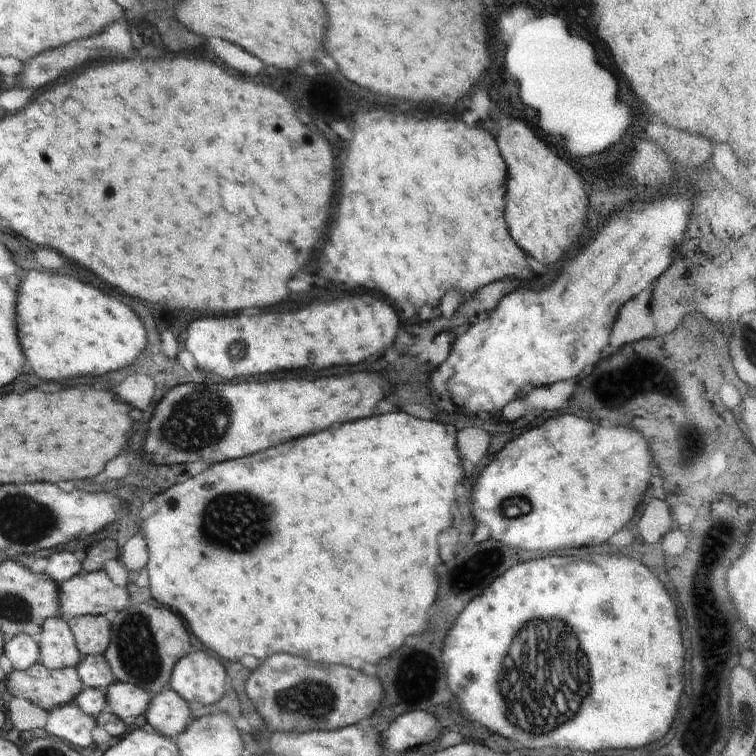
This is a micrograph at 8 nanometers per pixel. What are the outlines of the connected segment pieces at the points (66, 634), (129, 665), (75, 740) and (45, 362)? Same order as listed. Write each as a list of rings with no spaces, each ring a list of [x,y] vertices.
[[[59,616],[46,618],[41,625],[40,662],[50,670],[74,668],[80,664],[83,654],[78,650],[76,641],[66,620]]]
[[[135,603],[117,612],[111,622],[110,642],[103,655],[116,680],[138,686],[154,698],[170,689],[174,665],[191,652],[188,630],[172,610],[149,603]]]
[[[76,703],[56,706],[47,713],[45,730],[48,734],[65,740],[72,747],[92,746],[95,742],[92,739],[92,730],[96,726],[96,719],[84,714]]]
[[[30,270],[18,288],[18,340],[40,378],[62,380],[86,374],[108,374],[128,366],[146,344],[146,330],[126,304],[70,276]]]

